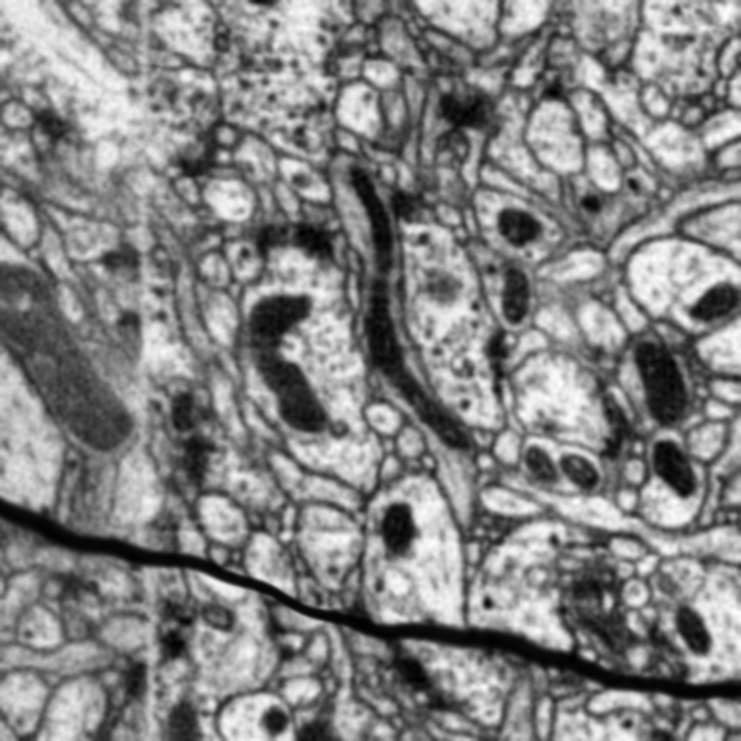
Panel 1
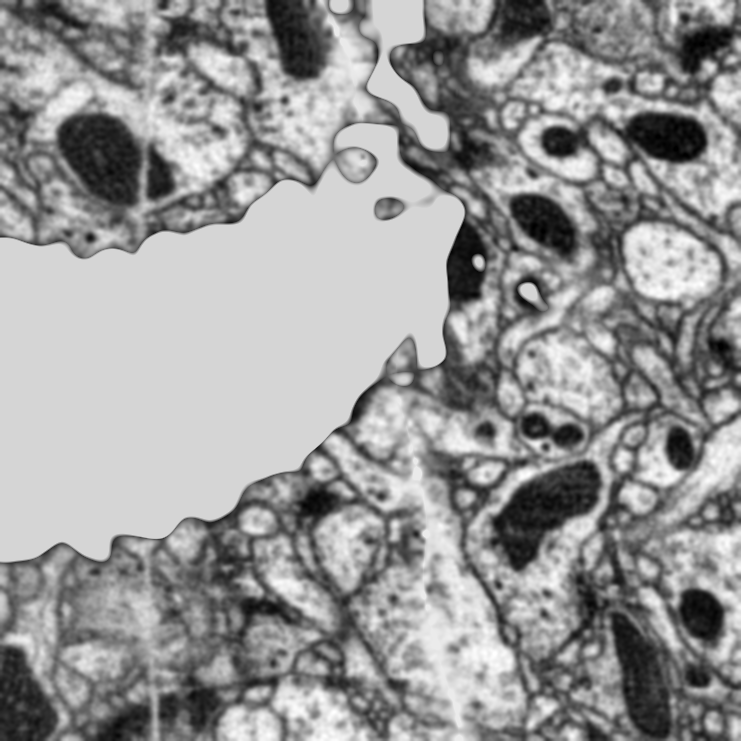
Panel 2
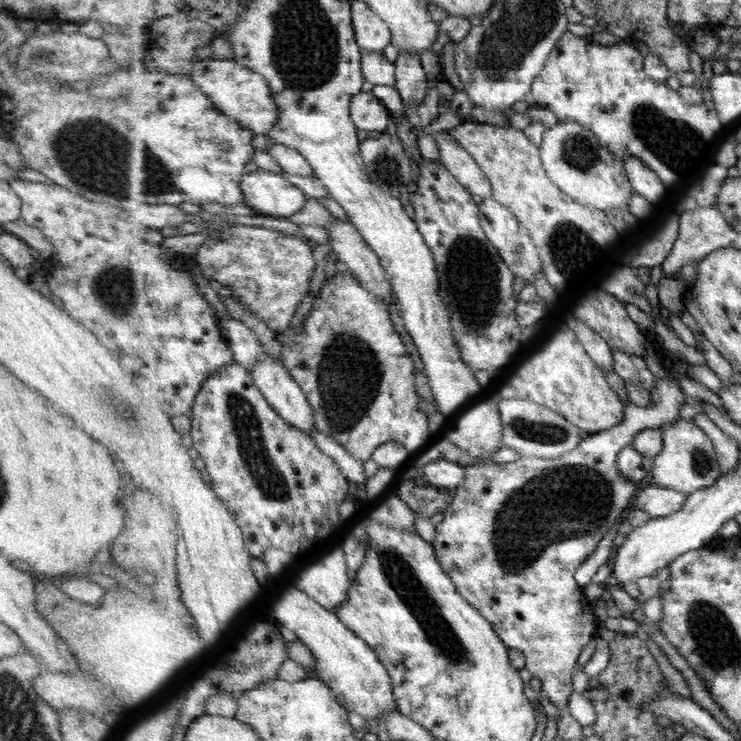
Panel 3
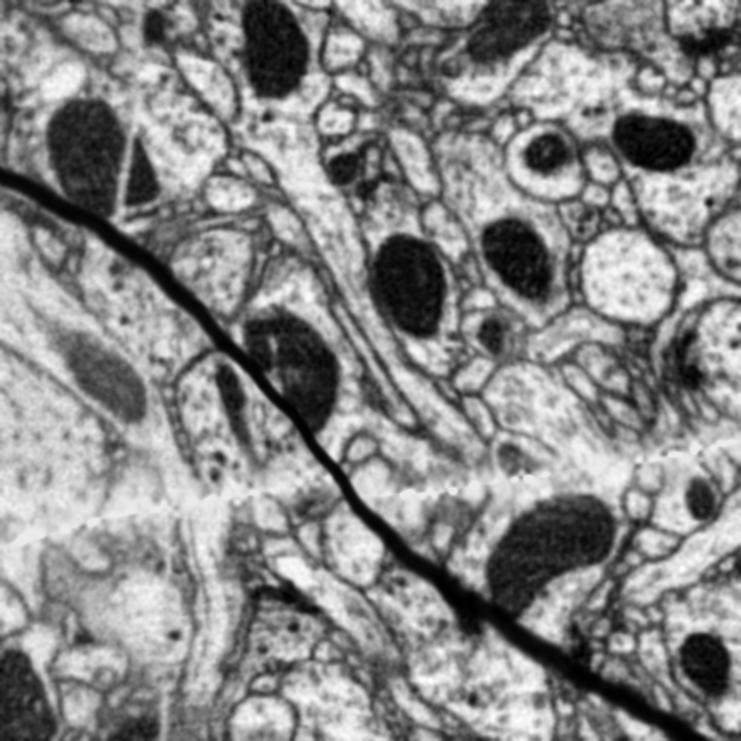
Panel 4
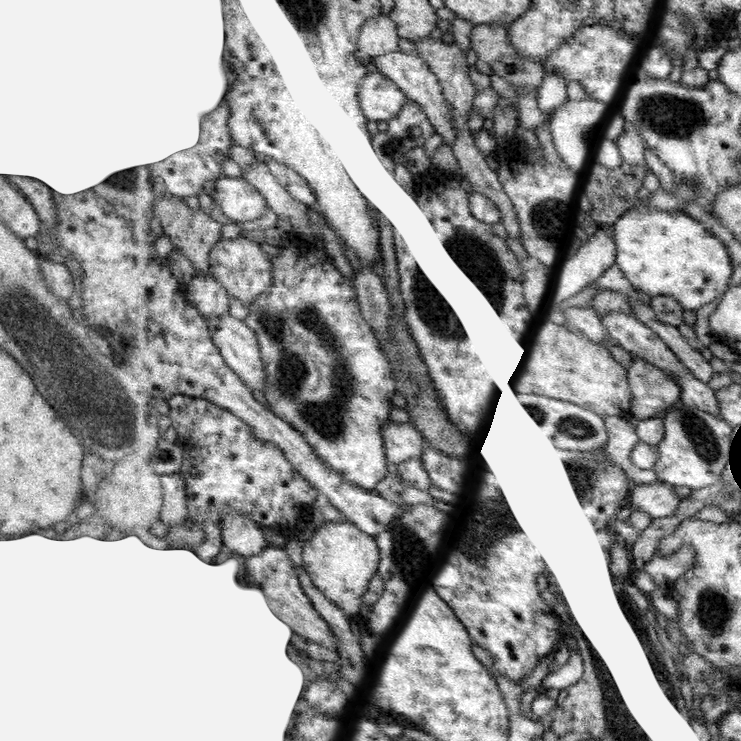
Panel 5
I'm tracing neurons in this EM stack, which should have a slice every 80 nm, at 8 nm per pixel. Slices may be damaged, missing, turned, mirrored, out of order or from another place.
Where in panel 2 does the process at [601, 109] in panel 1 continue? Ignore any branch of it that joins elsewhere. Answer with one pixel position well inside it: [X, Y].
[613, 149]

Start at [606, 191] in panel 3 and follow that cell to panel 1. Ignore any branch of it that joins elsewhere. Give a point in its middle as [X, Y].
[554, 132]

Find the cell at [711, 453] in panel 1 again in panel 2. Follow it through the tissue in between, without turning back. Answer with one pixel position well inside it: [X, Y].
[724, 404]

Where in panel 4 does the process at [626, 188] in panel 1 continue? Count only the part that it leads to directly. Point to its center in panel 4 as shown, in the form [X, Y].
[585, 224]

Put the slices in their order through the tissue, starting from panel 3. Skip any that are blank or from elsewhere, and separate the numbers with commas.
3, 4, 2, 5, 1

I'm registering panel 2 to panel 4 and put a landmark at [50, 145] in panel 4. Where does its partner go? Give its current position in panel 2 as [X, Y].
[62, 154]

